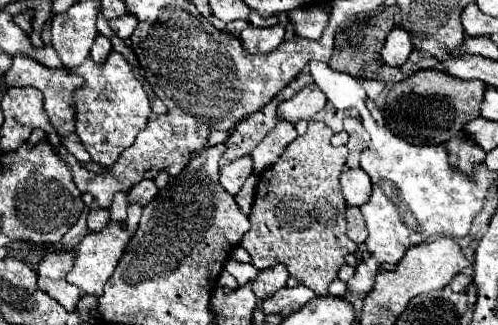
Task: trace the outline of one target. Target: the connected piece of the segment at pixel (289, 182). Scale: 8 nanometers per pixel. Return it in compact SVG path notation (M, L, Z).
M310 121L306 135L290 143L276 167L270 167L258 177L256 199L248 215L252 229L240 241L250 253L256 269L262 271L282 263L290 277L310 287L316 295L328 293L328 285L336 279L338 269L344 265L344 257L358 247L346 235L346 201L338 183L348 149L332 147L332 135L328 125Z

